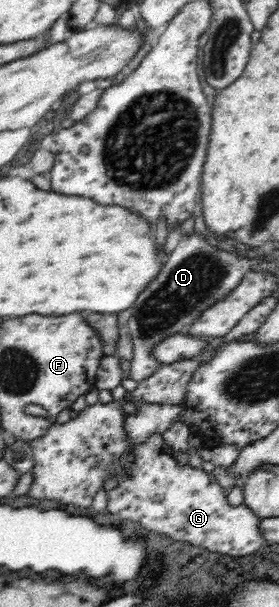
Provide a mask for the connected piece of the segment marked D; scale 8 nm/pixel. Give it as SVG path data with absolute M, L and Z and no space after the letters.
M195 234L190 238L182 238L176 249L168 255L162 271L158 271L154 281L150 281L146 289L138 293L138 299L134 299L130 307L127 325L133 343L133 356L127 378L136 382L146 379L162 364L151 356L151 347L164 337L182 333L203 309L210 307L238 285L242 276L248 272L246 269L256 262L247 257L236 258L224 253Z

